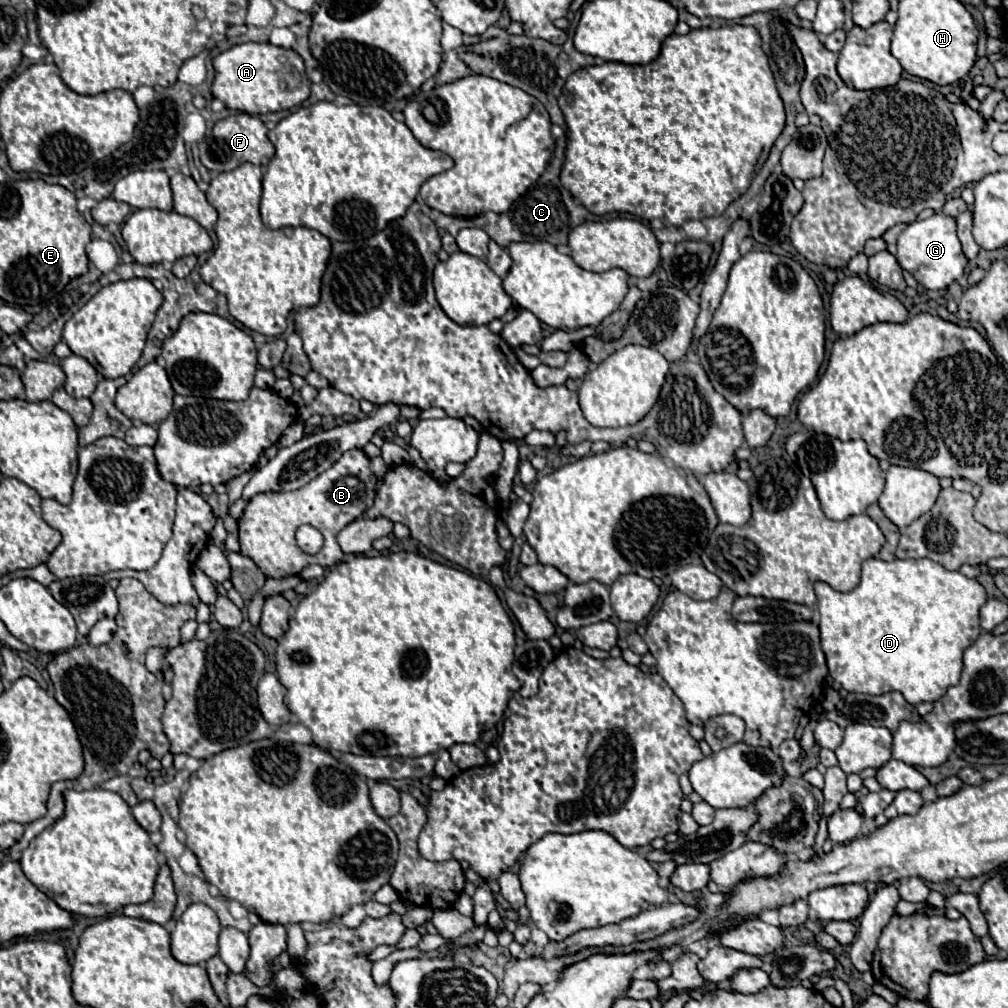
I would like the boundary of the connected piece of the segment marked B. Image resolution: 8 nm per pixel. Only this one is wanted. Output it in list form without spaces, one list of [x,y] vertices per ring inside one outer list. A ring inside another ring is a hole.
[[[362,449],[346,451],[330,469],[320,473],[308,485],[296,491],[284,493],[258,493],[248,501],[240,529],[240,553],[250,557],[266,577],[282,579],[298,575],[306,565],[318,563],[322,567],[334,567],[342,561],[344,553],[336,541],[340,529],[354,519],[362,517],[372,507],[376,495],[376,475],[370,471],[370,461]],[[310,523],[324,535],[324,547],[316,555],[306,555],[298,549],[294,533],[300,525]]]

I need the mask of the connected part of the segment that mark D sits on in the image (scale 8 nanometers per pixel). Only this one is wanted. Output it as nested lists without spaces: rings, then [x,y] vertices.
[[[866,559],[862,565],[862,579],[858,583],[856,589],[848,591],[848,593],[840,593],[834,591],[828,583],[816,581],[814,583],[814,591],[818,597],[818,611],[820,611],[820,645],[824,649],[826,661],[828,661],[828,671],[830,675],[850,693],[870,693],[870,695],[884,695],[890,691],[900,691],[904,695],[904,699],[912,705],[922,703],[922,701],[938,701],[948,687],[956,685],[960,681],[960,673],[962,673],[962,653],[966,647],[970,647],[978,635],[980,635],[980,619],[978,619],[978,611],[980,607],[986,603],[986,591],[984,587],[976,581],[970,579],[958,571],[948,571],[942,565],[928,561],[928,559],[894,559],[894,561],[882,561],[882,559]]]

